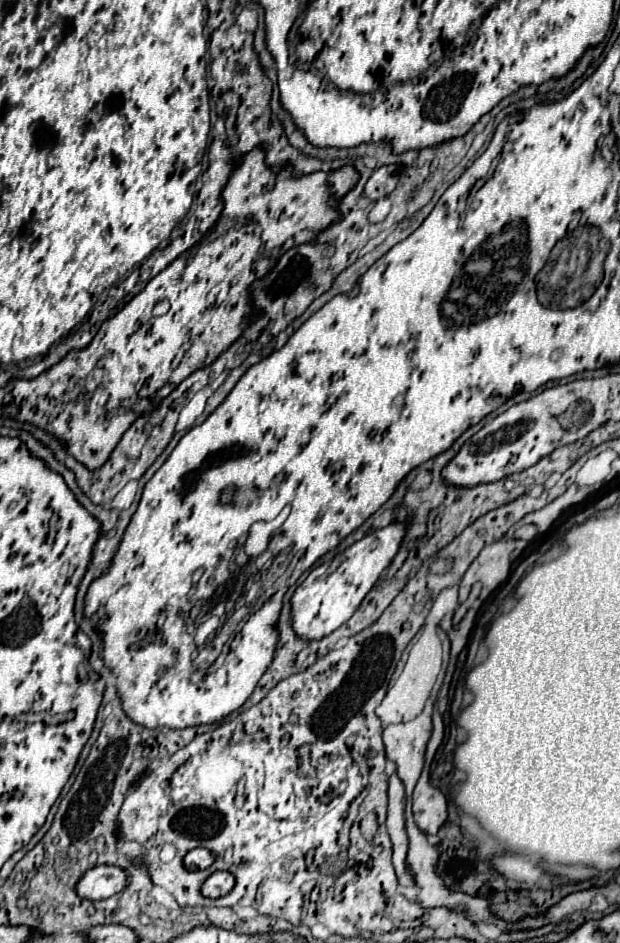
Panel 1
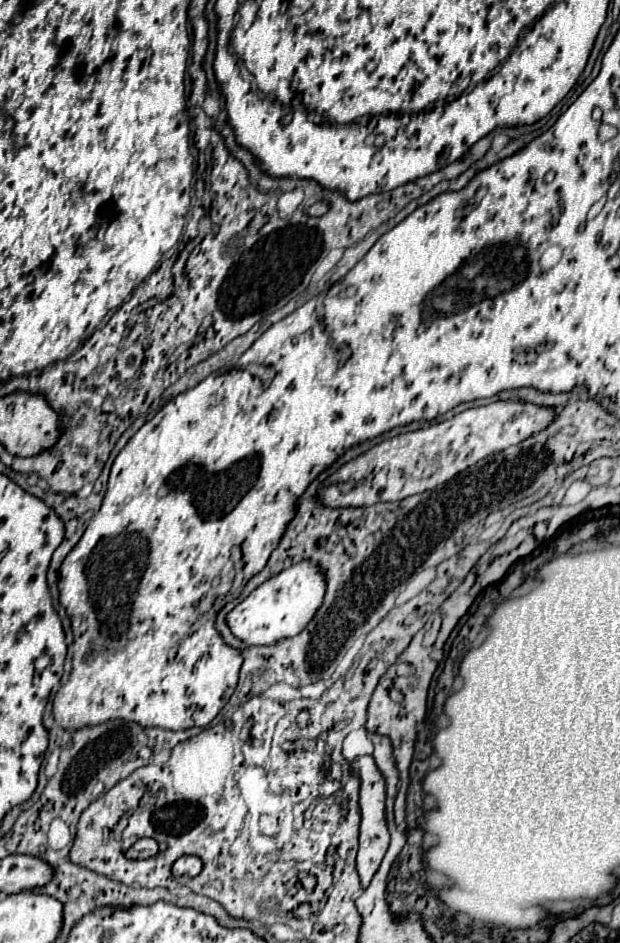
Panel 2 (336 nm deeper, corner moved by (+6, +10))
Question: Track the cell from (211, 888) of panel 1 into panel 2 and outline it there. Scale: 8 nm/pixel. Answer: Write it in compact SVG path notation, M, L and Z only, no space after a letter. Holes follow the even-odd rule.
M183 855L179 857L175 863L173 863L173 875L179 877L179 875L187 875L187 877L195 877L201 873L201 859L195 857L195 855Z

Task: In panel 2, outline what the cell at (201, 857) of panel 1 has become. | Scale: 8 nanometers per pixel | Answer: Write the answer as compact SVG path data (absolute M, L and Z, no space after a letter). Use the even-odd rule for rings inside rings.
M137 839L129 849L125 849L127 859L149 859L157 855L157 841L153 839Z

